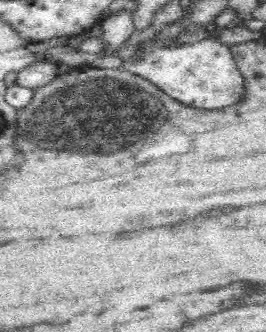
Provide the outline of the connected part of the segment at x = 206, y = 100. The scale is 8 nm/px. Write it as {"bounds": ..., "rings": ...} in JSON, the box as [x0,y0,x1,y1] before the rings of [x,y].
{"bounds":[122,39,244,110],"rings":[[[203,39],[192,44],[172,45],[173,40],[144,43],[144,48],[123,62],[122,70],[141,76],[168,96],[194,108],[216,110],[236,104],[244,96],[244,77],[236,66],[231,47],[220,39]]]}

